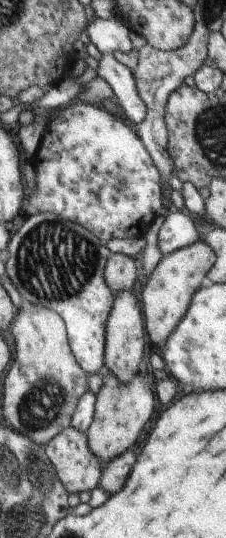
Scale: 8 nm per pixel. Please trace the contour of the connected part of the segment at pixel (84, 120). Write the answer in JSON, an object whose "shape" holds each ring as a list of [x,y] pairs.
{"shape":[[[78,100],[77,104],[60,111],[49,122],[30,168],[35,173],[36,181],[36,186],[30,190],[30,205],[36,204],[36,208],[40,206],[44,212],[56,212],[66,220],[85,226],[105,243],[114,239],[146,236],[156,217],[165,213],[162,176],[143,139],[130,122],[113,116],[101,105]]]}

